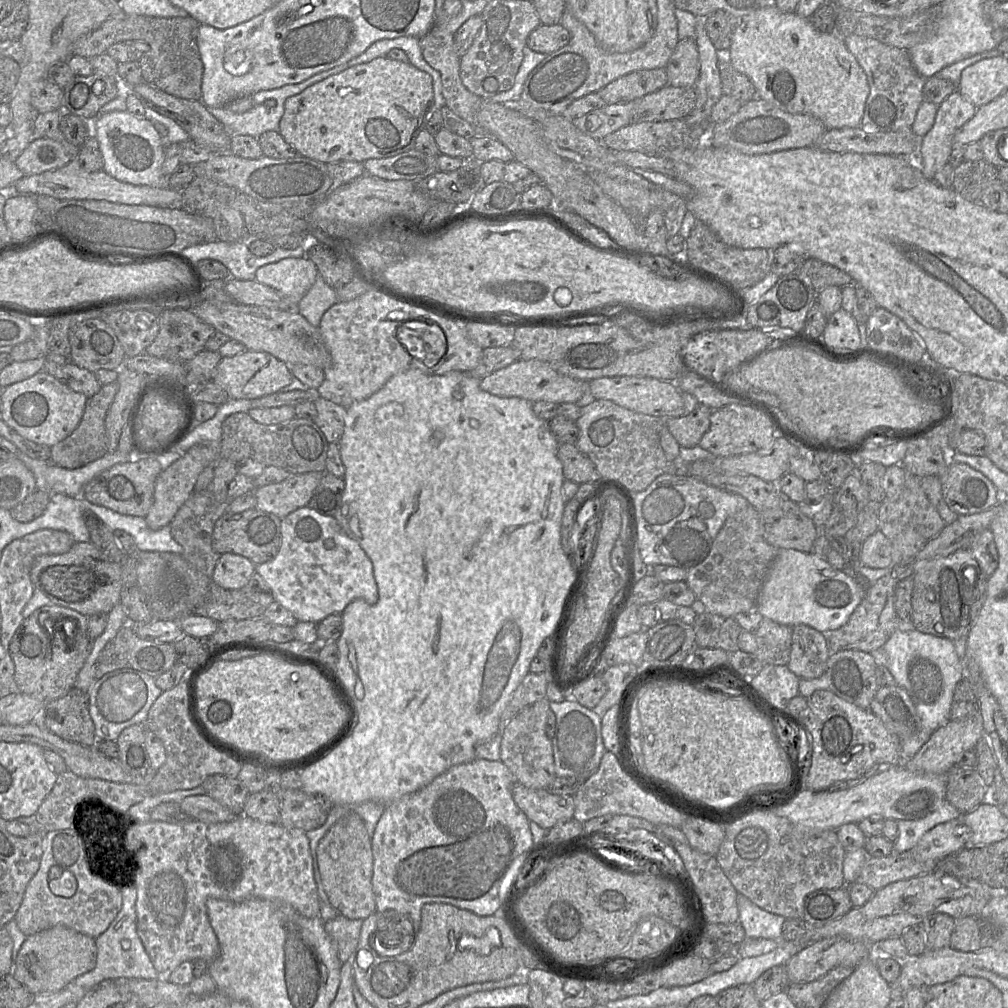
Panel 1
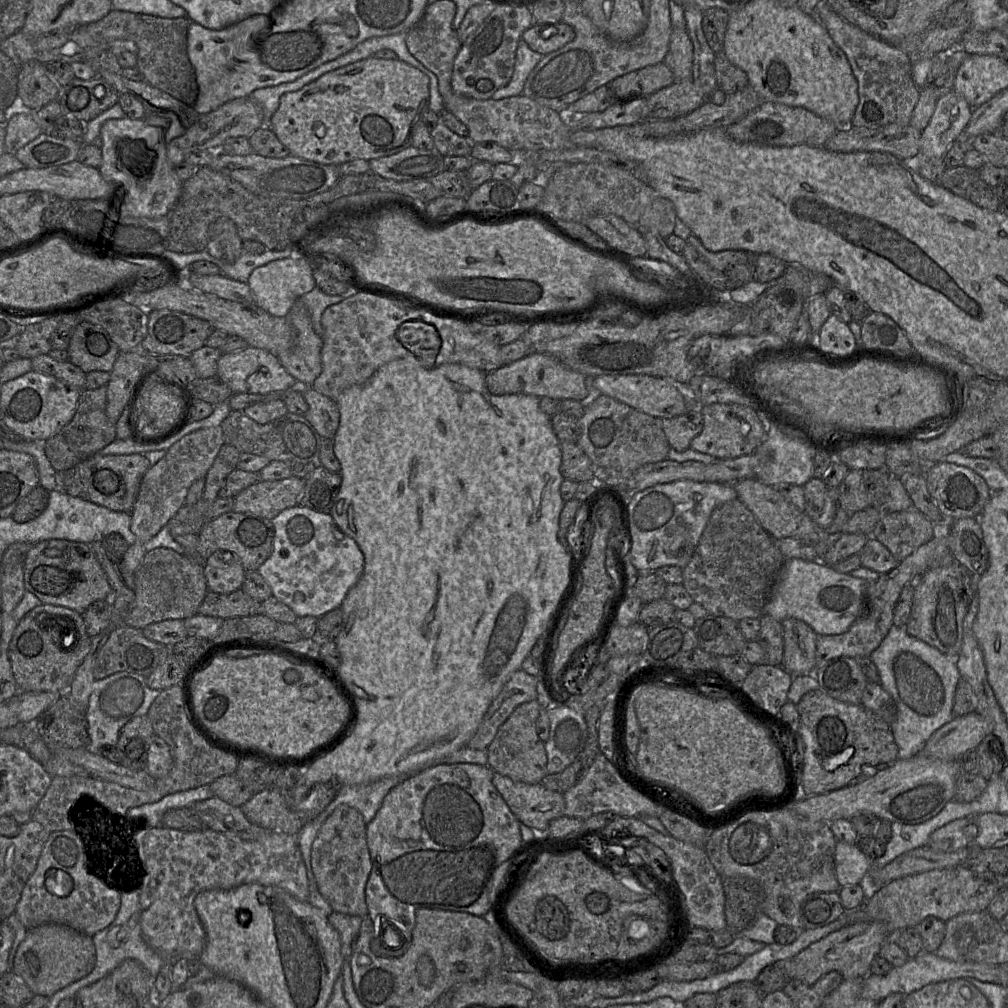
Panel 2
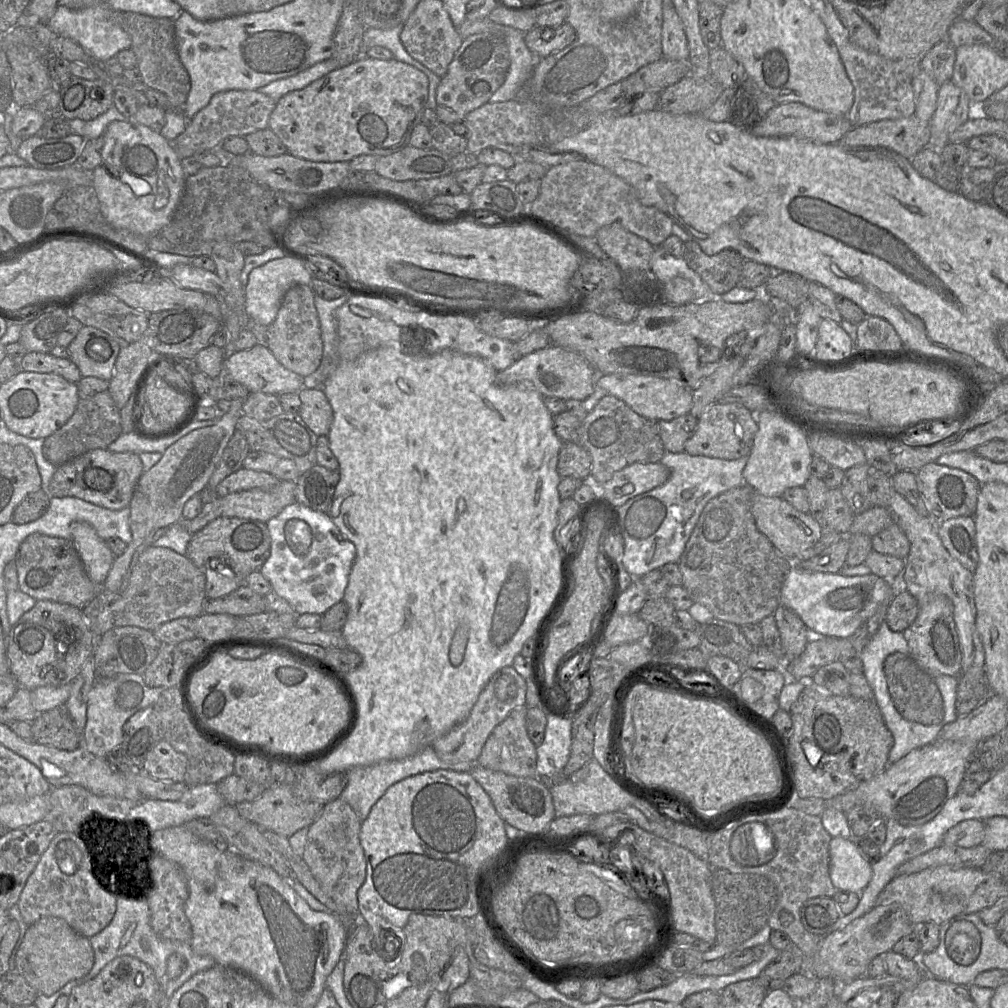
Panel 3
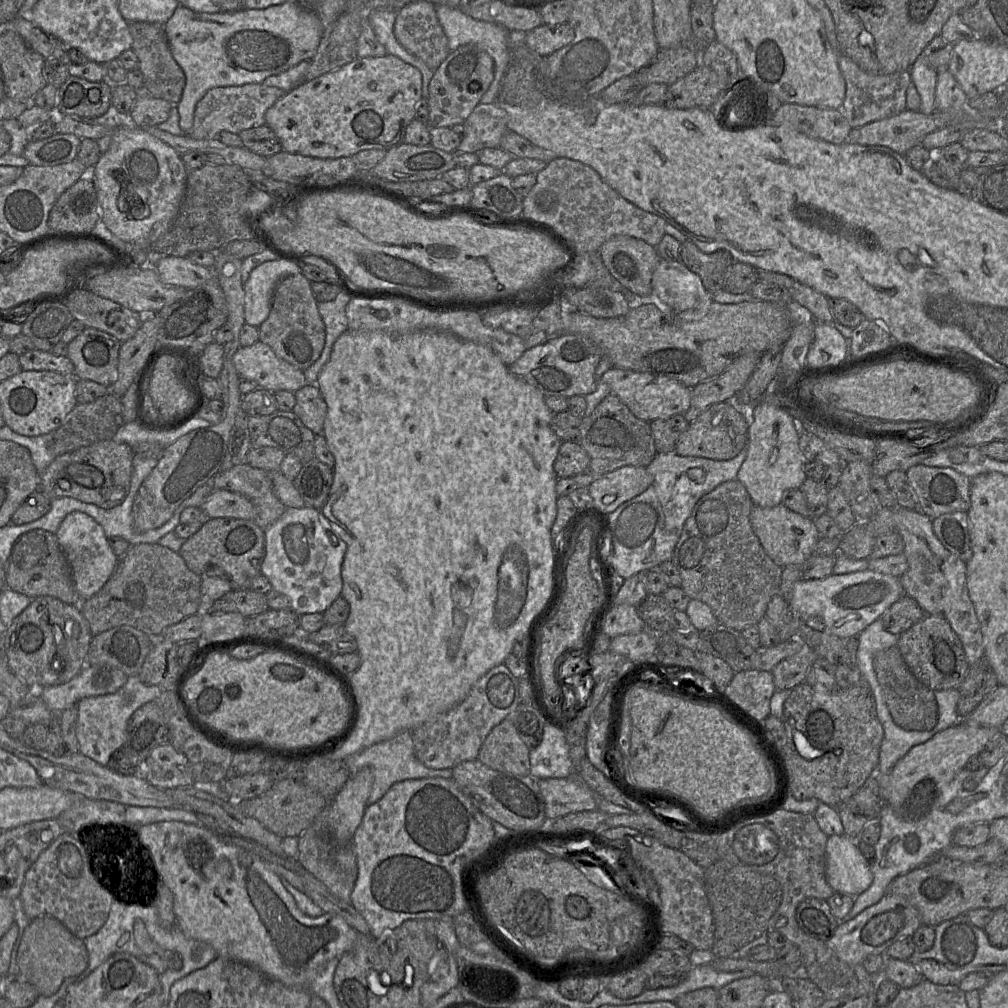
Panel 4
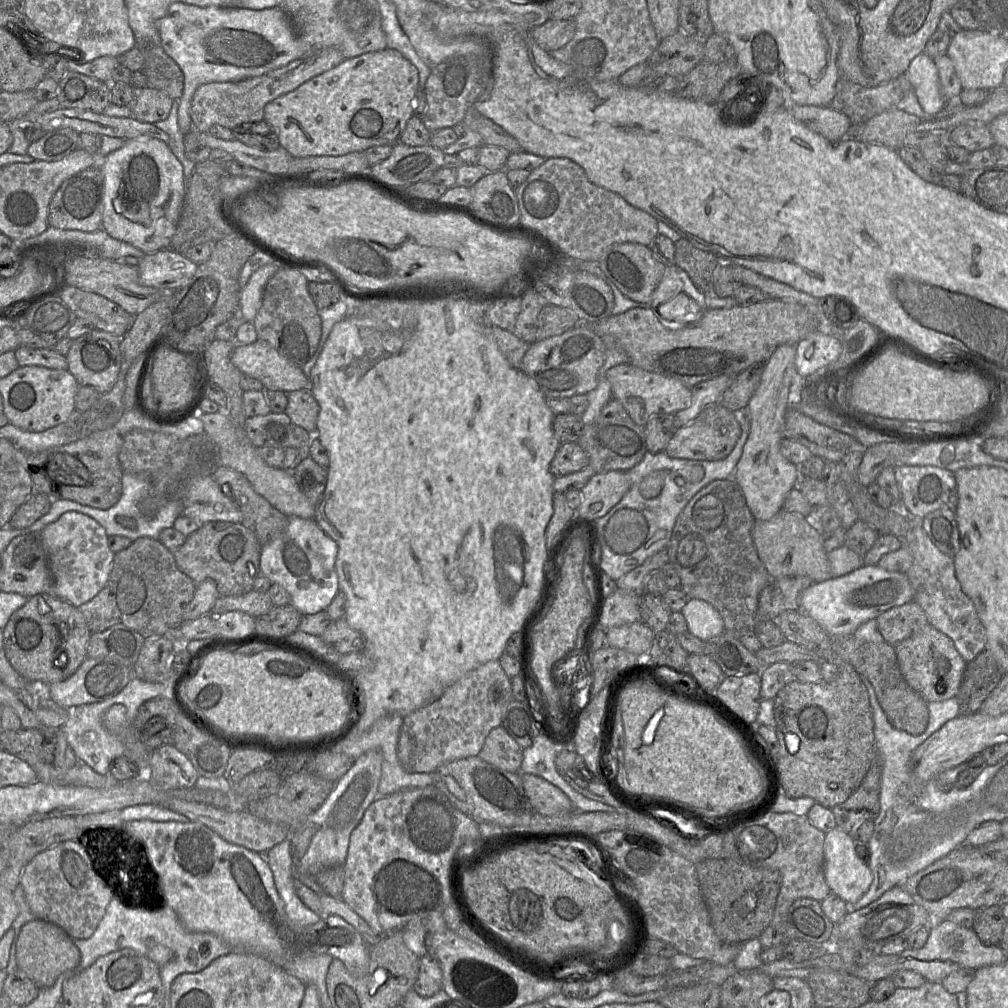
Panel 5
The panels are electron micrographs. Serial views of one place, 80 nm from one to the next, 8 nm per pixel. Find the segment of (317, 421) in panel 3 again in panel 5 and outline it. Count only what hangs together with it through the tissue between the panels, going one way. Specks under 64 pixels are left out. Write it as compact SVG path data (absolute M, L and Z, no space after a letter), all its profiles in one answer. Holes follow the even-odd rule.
M305 387L286 393L288 403L284 413L294 424L312 433L315 437L320 408L311 388Z

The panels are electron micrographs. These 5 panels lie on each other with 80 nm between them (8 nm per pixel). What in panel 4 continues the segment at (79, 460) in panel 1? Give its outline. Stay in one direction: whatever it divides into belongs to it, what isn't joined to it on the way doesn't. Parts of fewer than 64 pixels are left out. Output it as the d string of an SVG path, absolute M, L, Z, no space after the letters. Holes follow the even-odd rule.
M110 392L92 402L77 403L65 422L54 431L52 452L57 457L100 441L111 440L123 424L120 399Z

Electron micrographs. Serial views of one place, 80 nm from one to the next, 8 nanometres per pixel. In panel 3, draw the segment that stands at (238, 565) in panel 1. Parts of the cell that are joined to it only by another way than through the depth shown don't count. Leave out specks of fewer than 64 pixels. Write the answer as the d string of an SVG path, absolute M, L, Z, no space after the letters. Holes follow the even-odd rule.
M220 558L209 561L209 565L204 569L206 578L206 598L217 599L230 594L241 586L238 578L232 575L232 568ZM217 562L220 567L215 567Z

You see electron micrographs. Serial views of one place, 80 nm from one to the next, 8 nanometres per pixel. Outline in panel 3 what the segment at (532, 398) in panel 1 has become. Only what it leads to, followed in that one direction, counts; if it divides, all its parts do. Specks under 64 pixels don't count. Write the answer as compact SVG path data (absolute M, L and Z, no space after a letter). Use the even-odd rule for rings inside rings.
M550 344L519 357L510 367L497 372L496 381L502 386L516 385L534 388L543 397L583 401L594 392L593 372L594 367L580 353Z

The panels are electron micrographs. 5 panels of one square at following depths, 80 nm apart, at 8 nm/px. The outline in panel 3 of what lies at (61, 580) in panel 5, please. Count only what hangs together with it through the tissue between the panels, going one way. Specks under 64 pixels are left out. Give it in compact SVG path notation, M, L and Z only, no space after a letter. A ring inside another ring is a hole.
M73 521L69 529L85 572L92 582L102 586L114 562L114 554L89 523Z

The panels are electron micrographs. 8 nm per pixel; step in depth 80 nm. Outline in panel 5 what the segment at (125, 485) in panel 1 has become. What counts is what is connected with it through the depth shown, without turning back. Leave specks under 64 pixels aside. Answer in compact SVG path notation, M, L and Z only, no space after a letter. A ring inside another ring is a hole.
M113 426L65 445L26 453L33 492L45 493L52 500L67 499L96 509L109 509L122 494L123 469L119 461L122 443L123 436Z

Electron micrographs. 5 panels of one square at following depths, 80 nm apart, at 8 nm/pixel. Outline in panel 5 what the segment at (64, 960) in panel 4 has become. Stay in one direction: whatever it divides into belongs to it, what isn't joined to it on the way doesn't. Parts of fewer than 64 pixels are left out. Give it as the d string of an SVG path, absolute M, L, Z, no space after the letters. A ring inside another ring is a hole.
M34 919L21 928L16 944L17 970L31 979L38 988L53 986L62 973L76 968L80 959L81 954L74 940L61 927Z

